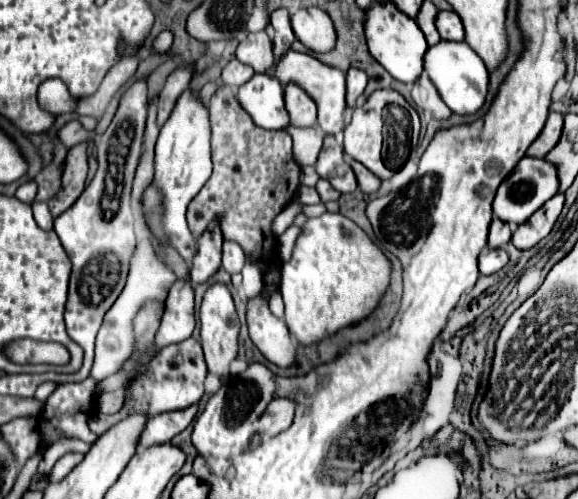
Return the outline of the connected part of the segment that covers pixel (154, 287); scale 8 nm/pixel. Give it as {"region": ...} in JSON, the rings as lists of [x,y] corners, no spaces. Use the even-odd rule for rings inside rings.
{"region":[[[139,240],[137,244],[137,252],[131,258],[131,270],[129,270],[129,278],[127,278],[127,286],[121,292],[121,296],[117,298],[117,302],[111,306],[111,310],[105,314],[103,326],[97,334],[97,344],[95,344],[95,362],[91,368],[89,378],[93,380],[103,380],[111,374],[115,374],[119,370],[119,366],[131,356],[133,352],[133,318],[137,314],[137,310],[141,308],[141,304],[145,300],[151,298],[163,298],[167,294],[167,288],[175,282],[175,274],[155,256],[155,250],[151,246],[149,240]]]}

